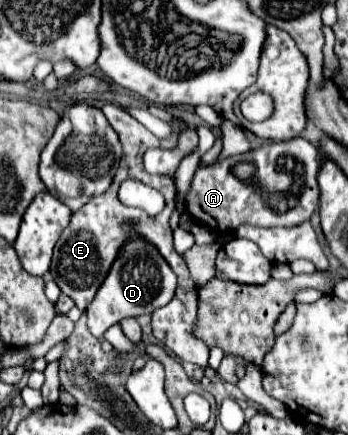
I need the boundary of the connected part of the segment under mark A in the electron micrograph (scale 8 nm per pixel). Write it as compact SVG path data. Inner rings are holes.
M298 136L284 142L264 144L242 156L230 156L212 166L200 166L192 180L192 190L186 196L188 214L206 224L216 232L234 232L242 224L252 224L260 228L270 226L298 226L298 222L310 220L314 210L318 208L318 150L306 138ZM238 164L250 164L252 176L250 180L240 180L234 172ZM290 190L290 210L276 212L270 206L270 198L274 194L286 194Z

